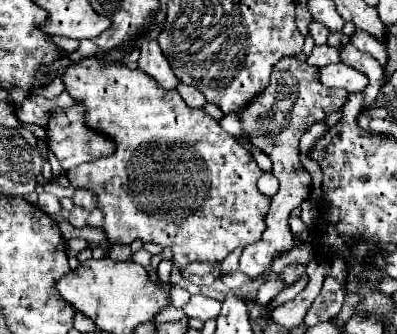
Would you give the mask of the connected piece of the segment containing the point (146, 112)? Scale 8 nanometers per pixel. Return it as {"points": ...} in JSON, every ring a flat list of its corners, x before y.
{"points":[[93,55,93,57,81,57,77,63,67,65,65,73,63,73,63,85,65,91,79,101,85,107,85,125,105,137,109,137,115,143,115,151,109,157,101,157,97,161,91,163,83,163,75,169,69,169,67,179,71,181,71,185,75,189,91,189,97,197,97,207,103,211,103,231,109,239,109,243,113,245,131,245,135,239,141,239,143,243,157,243,161,247,169,247,173,251,173,267,175,269,183,269,189,263,201,261,201,263,209,263,209,261,223,261,233,249,237,247,247,247,251,243,257,243,265,231,265,215,269,211,271,205,271,197,263,195,257,189,257,179,263,175,263,171,257,167,257,163,253,161,251,153,247,149,243,149,229,133,225,133,221,129,221,125,207,115,203,109,191,109,179,93,163,93,163,89,159,89,159,85,155,85,155,81,151,81,151,77,147,77,141,69,129,69,123,63,111,63,111,61,103,61,101,55]]}

